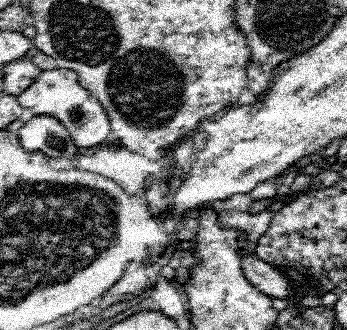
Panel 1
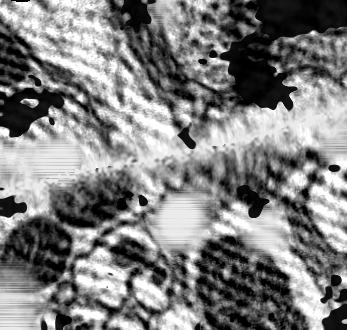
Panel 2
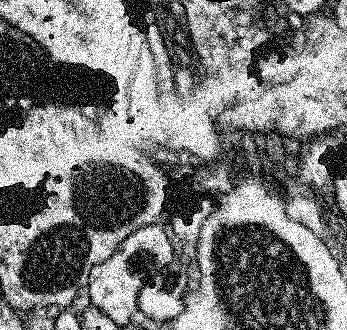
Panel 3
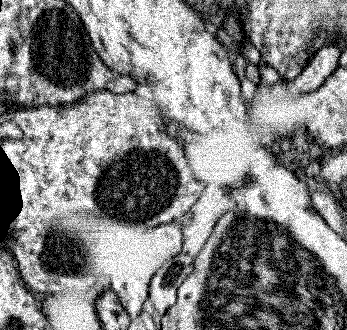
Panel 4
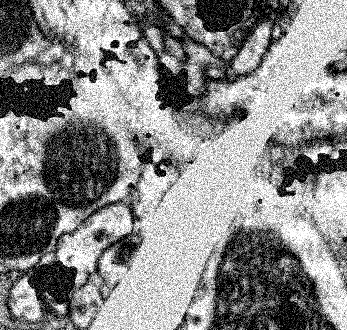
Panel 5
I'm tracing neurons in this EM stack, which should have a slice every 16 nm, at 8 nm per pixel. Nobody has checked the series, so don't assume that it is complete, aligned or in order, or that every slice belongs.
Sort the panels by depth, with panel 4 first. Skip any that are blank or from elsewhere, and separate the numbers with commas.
4, 5, 1, 3, 2

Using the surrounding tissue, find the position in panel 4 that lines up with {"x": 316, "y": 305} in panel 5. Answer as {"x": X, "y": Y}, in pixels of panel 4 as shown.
{"x": 340, "y": 300}

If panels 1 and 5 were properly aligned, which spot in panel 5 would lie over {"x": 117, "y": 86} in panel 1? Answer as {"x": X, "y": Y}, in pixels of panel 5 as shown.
{"x": 79, "y": 196}

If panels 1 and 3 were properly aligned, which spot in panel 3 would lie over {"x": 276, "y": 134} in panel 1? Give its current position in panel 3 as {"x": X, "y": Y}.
{"x": 133, "y": 55}

